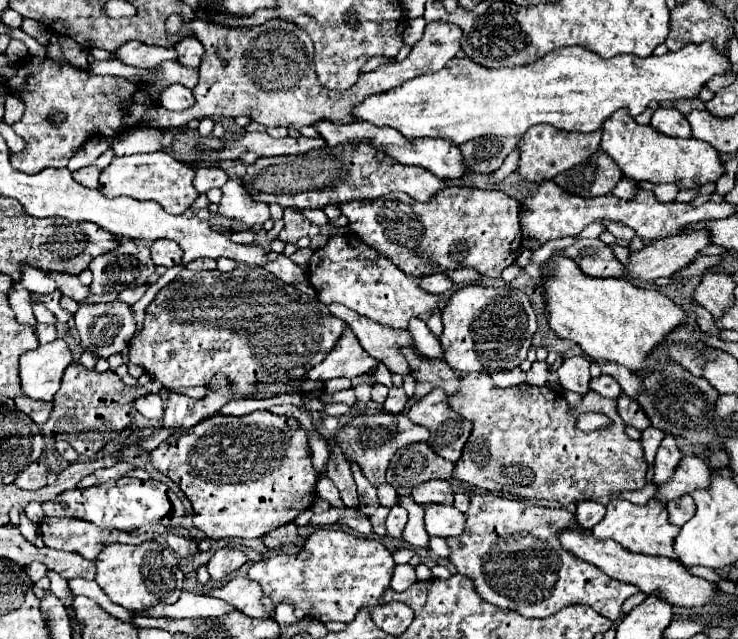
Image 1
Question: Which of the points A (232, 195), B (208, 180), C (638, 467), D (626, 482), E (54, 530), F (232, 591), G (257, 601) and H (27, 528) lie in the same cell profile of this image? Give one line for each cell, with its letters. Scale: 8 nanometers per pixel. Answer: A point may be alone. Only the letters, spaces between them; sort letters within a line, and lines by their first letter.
A
B
C D
E
F G
H

